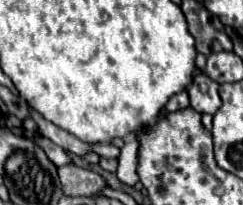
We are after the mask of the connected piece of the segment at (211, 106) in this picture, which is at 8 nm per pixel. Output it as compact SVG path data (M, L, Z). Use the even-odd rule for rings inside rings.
M198 73L198 75L194 77L192 85L188 87L188 93L190 93L190 105L192 105L198 113L210 113L210 115L214 115L214 113L220 109L220 105L222 105L220 95L218 95L218 83L214 83L214 81L212 81L208 75L204 75L204 73ZM200 83L208 83L208 93L202 93L202 91L198 89Z

